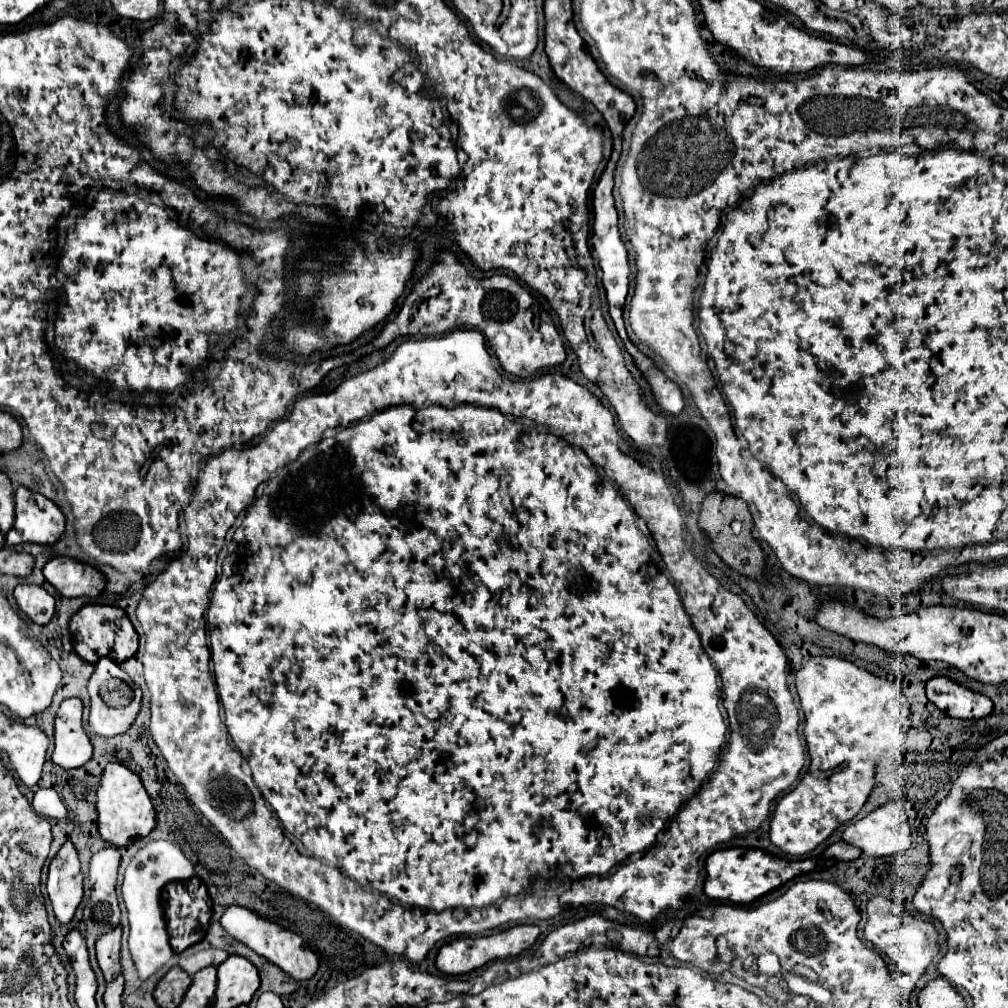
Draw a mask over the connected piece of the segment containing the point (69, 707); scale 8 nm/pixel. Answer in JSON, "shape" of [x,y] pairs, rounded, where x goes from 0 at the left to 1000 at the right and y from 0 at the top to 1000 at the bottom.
{"shape":[[[65,693],[56,709],[56,741],[52,755],[63,763],[81,761],[91,751],[91,737],[81,721],[81,693]]]}

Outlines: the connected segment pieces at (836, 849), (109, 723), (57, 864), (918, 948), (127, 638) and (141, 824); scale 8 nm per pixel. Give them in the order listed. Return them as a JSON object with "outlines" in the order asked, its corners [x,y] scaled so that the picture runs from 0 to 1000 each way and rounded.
{"outlines":[[[[831,834],[831,836],[825,836],[823,840],[817,842],[817,850],[821,852],[831,852],[831,854],[847,854],[853,850],[853,840],[847,840],[847,838],[841,838],[837,834]]],[[[89,680],[89,691],[91,691],[89,721],[91,721],[91,727],[101,729],[101,731],[113,731],[113,729],[125,727],[131,721],[131,717],[135,715],[137,705],[139,705],[139,695],[141,695],[139,682],[137,684],[133,682],[135,689],[125,701],[111,701],[111,699],[103,697],[103,693],[99,691],[95,682],[97,680]]],[[[65,834],[52,852],[48,864],[48,890],[60,916],[71,914],[75,900],[83,890],[81,872],[77,844],[71,834]]],[[[867,890],[861,896],[861,916],[857,920],[857,930],[875,945],[879,945],[889,957],[895,967],[917,967],[923,953],[931,947],[931,924],[925,916],[915,914],[901,906],[891,896],[879,892],[879,890]]],[[[83,600],[71,614],[69,614],[69,626],[73,630],[73,642],[77,650],[87,656],[95,658],[97,652],[107,652],[115,658],[121,658],[129,654],[137,644],[137,630],[133,626],[133,620],[129,618],[127,610],[119,602],[111,600]]],[[[109,757],[103,767],[97,781],[97,822],[99,828],[113,840],[129,838],[137,830],[145,830],[155,820],[155,805],[149,797],[149,791],[135,767],[131,767],[121,757]]]]}

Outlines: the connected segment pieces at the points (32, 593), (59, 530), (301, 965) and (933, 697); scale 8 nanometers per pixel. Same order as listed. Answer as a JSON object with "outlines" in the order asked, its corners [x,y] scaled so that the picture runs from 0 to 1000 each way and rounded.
{"outlines":[[[[18,580],[14,584],[14,594],[18,602],[38,620],[46,620],[54,610],[56,594],[44,582]]],[[[18,483],[14,489],[14,521],[6,529],[8,541],[18,539],[42,539],[52,541],[63,529],[62,507],[44,491],[32,489],[26,483]]],[[[230,898],[222,904],[220,908],[220,920],[232,930],[236,932],[238,936],[246,938],[248,941],[252,941],[254,945],[258,945],[260,949],[264,949],[266,953],[270,953],[272,957],[276,957],[282,965],[286,965],[288,969],[296,971],[296,973],[302,973],[302,971],[308,971],[313,961],[315,961],[315,951],[313,947],[310,945],[310,941],[304,941],[302,939],[302,934],[300,930],[296,930],[294,926],[290,924],[284,924],[280,922],[278,918],[266,914],[266,912],[260,912],[254,904],[246,902],[246,900],[238,900],[238,898]]],[[[925,672],[919,678],[919,691],[933,705],[948,713],[974,713],[984,707],[984,695],[978,689],[956,684],[940,672]]]]}

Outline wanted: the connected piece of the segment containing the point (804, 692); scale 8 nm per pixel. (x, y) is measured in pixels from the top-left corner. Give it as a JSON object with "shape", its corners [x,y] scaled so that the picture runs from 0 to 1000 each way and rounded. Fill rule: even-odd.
{"shape":[[[806,652],[790,666],[790,686],[794,689],[794,701],[800,711],[798,729],[804,747],[804,761],[796,775],[790,779],[790,783],[780,787],[772,795],[768,811],[764,814],[764,834],[786,850],[804,846],[815,834],[819,834],[833,818],[849,811],[867,781],[869,755],[887,737],[889,741],[893,741],[899,735],[899,727],[903,723],[903,697],[895,689],[893,682],[883,678],[881,674],[873,674],[859,664],[849,662],[839,654]],[[831,763],[833,779],[825,779]]]}

